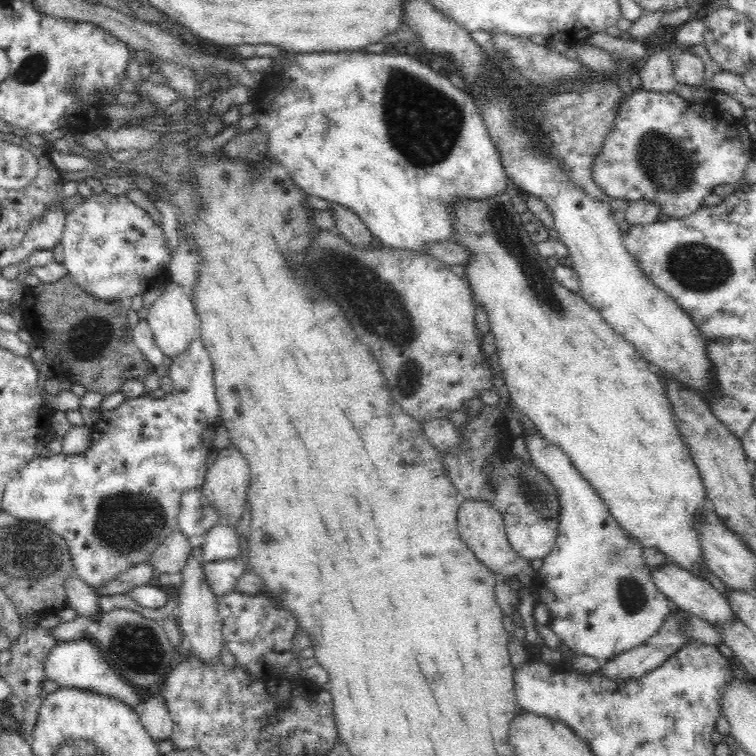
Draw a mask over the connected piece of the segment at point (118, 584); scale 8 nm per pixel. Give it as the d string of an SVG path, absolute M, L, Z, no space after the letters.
M148 562L133 564L113 576L103 587L98 587L95 593L98 596L114 596L114 594L127 594L127 590L135 586L156 584L156 572Z

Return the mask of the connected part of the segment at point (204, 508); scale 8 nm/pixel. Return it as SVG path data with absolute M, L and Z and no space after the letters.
M190 488L180 497L178 530L187 537L204 536L212 526L220 523L218 513L199 488Z

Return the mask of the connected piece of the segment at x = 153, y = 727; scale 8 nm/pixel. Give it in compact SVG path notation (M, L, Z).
M158 693L142 702L142 712L139 718L144 729L157 742L168 740L173 734L173 721L168 707Z

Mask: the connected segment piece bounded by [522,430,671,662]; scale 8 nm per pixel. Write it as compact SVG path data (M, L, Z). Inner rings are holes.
M538 430L531 434L523 432L522 436L525 438L533 465L555 486L560 503L556 544L544 556L543 564L537 570L542 582L538 592L544 604L547 604L552 618L548 624L549 628L564 642L566 650L574 652L577 656L590 656L602 662L644 644L651 636L657 634L664 617L671 611L671 605L652 579L651 566L648 566L642 557L642 543L620 527L618 521L610 515L606 503L596 493L596 489L580 476L574 463L560 448L550 444Z

